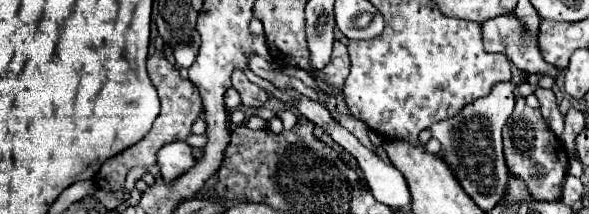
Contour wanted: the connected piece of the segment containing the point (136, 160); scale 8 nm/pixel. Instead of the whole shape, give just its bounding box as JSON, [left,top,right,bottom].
[99,53,203,191]

